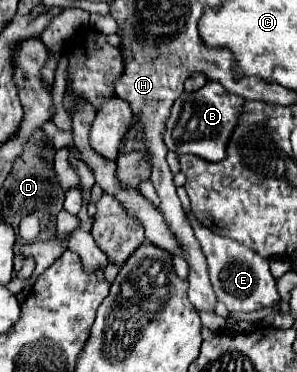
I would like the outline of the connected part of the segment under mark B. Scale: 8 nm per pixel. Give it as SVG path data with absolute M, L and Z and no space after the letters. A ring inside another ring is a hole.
M207 83L199 91L183 93L175 99L171 107L171 115L165 123L163 141L169 151L181 155L191 153L203 157L207 161L221 161L227 157L227 143L231 139L231 131L239 123L239 115L243 113L243 97L225 91L221 83Z

